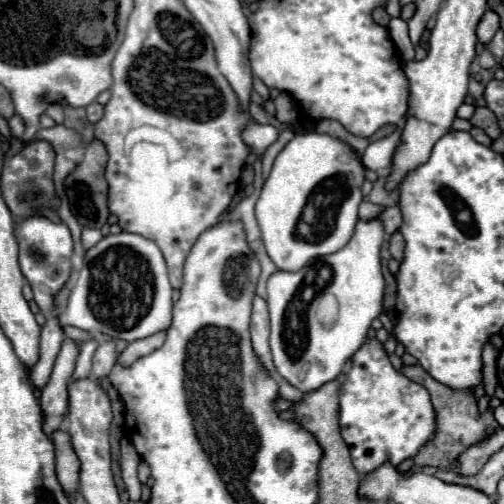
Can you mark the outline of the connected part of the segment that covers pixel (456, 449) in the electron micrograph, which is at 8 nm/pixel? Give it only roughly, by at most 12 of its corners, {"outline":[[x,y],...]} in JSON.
{"outline":[[419,365],[403,375],[429,391],[435,435],[417,465],[455,469],[467,447],[499,427],[469,391],[435,383]]}

